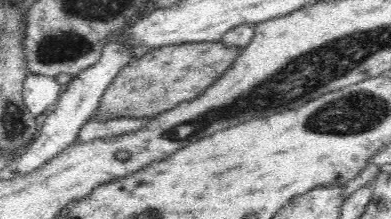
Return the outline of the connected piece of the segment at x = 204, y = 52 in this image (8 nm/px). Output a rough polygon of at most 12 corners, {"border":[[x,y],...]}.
{"border":[[219,41],[153,48],[125,66],[96,115],[157,116],[239,57]]}

